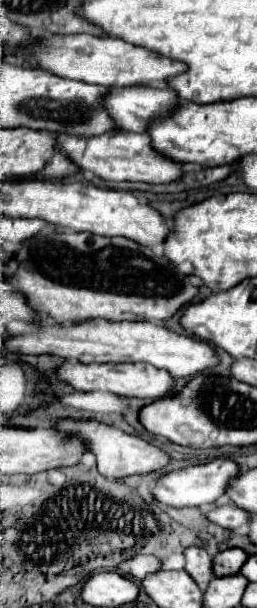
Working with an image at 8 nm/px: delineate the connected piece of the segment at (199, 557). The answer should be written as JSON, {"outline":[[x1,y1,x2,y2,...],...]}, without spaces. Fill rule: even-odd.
{"outline":[[186,547,184,557,186,557,186,567,184,569,188,571,188,575,196,583,208,583,214,577,212,571,210,571,212,557,202,547]]}

